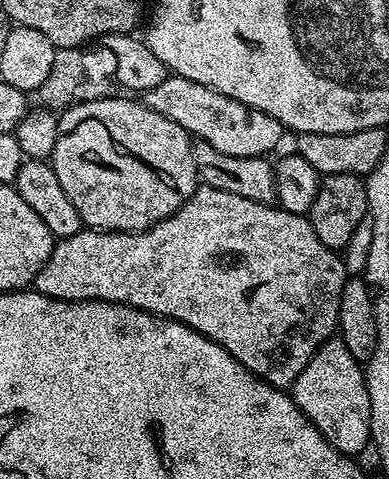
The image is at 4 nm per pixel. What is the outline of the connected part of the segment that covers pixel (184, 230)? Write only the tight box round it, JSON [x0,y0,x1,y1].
[32,185,348,389]

